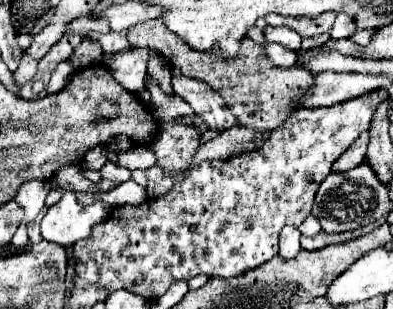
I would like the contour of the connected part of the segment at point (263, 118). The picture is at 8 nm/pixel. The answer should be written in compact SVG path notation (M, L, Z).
M160 18L146 20L142 24L136 24L134 28L128 28L128 40L132 46L148 46L156 52L162 52L166 64L172 70L178 70L182 72L182 76L190 76L212 86L226 100L227 106L238 118L238 126L244 126L260 134L268 134L274 128L278 128L282 120L288 120L300 106L302 96L314 86L314 76L306 70L300 70L296 66L292 68L272 66L262 46L254 44L250 38L242 40L238 56L234 60L222 60L216 54L196 52L188 48L178 36L174 36L164 26Z

